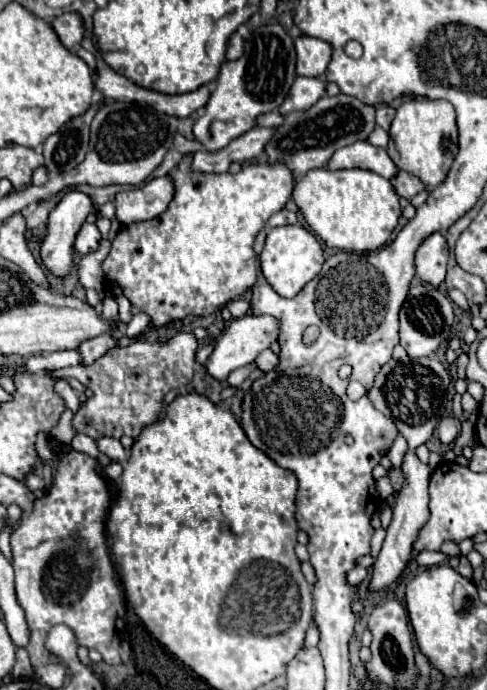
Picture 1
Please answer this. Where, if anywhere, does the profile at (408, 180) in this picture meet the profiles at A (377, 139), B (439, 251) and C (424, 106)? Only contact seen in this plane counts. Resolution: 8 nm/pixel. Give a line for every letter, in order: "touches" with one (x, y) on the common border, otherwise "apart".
A: apart
B: apart
C: touches (415, 175)

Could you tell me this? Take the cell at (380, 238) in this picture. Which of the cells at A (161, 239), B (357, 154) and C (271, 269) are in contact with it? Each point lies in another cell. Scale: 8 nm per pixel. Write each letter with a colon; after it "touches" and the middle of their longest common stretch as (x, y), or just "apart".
A: touches (292, 189)
B: touches (361, 169)
C: touches (313, 233)

